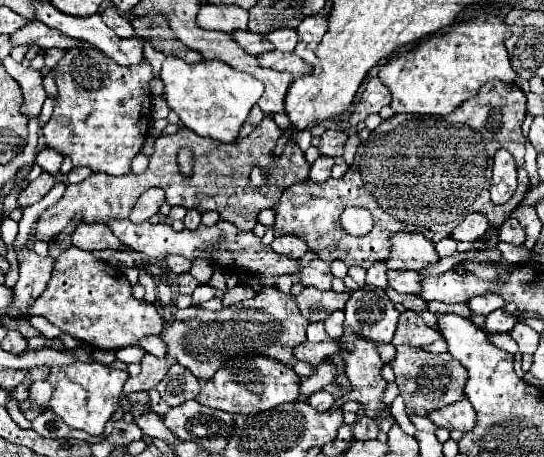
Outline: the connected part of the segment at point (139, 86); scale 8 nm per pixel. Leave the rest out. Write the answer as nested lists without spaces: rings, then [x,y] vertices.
[[[72,48],[56,64],[56,88],[58,96],[54,102],[54,114],[44,126],[44,136],[50,148],[60,150],[62,156],[70,156],[74,168],[86,166],[92,172],[106,172],[112,176],[122,176],[130,172],[132,158],[140,152],[150,124],[152,94],[150,84],[152,68],[148,62],[140,66],[116,66],[114,60],[106,58],[96,48]]]

